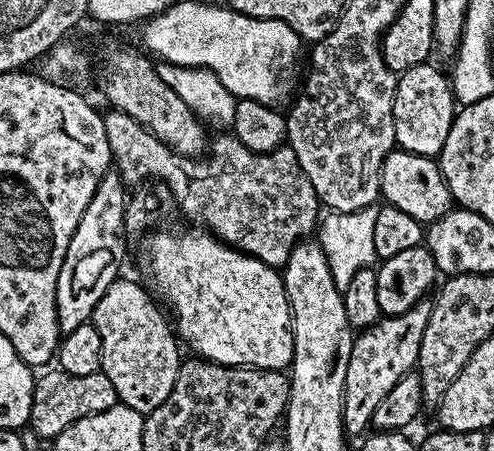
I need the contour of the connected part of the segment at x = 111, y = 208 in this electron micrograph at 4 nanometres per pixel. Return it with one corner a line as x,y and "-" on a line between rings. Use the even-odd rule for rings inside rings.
110,168
104,172
90,204
86,206
78,226
75,227
58,274
55,316
61,335
78,330
78,327
91,319
95,306
121,273
119,270
128,239
125,230
127,197
126,185
116,170

